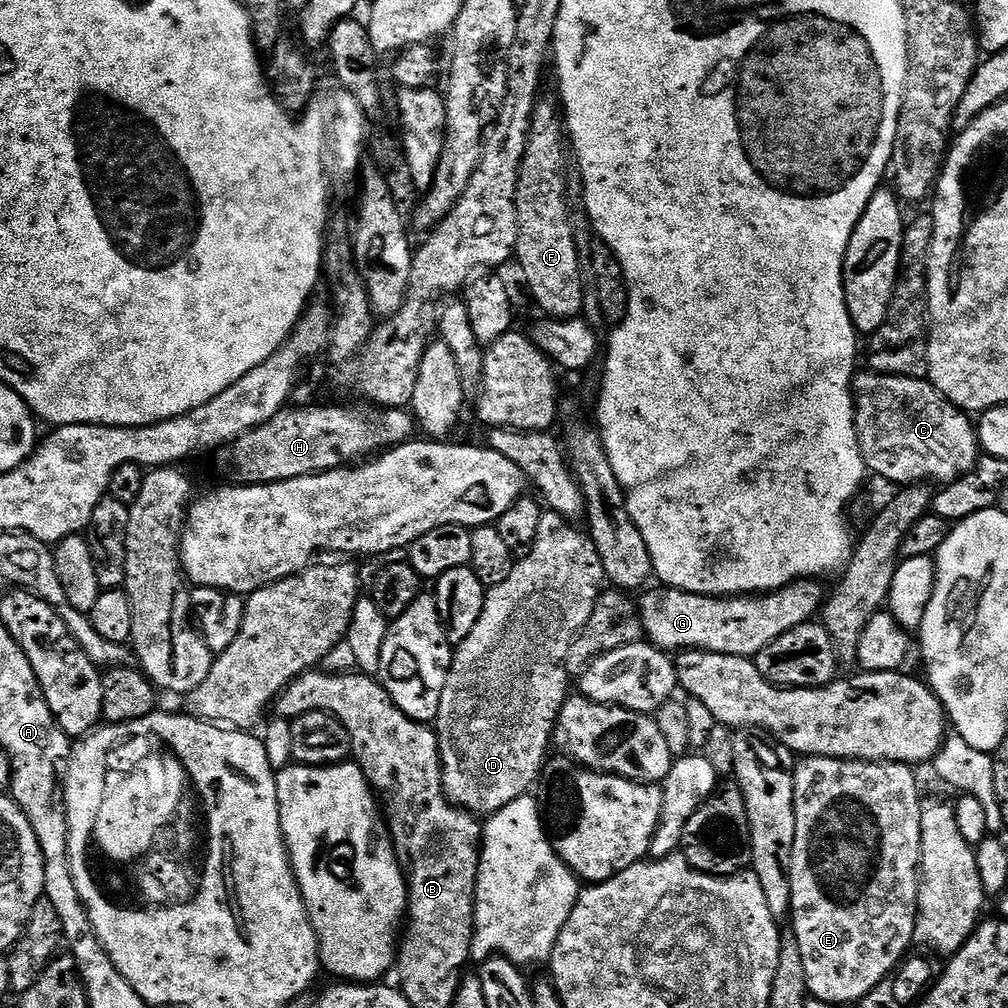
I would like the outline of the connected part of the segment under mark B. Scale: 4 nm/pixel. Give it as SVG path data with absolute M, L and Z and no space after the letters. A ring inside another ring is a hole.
M309 670L303 676L296 677L281 692L275 701L274 710L275 708L281 719L289 720L306 713L330 713L342 722L350 734L351 757L362 769L373 791L380 795L385 817L392 823L390 831L396 856L407 882L407 915L413 916L413 920L407 921L408 933L405 936L403 933L402 943L398 948L404 953L404 968L398 972L399 979L405 980L405 984L402 984L403 991L411 994L411 1002L416 1006L423 1002L424 996L432 1004L451 1005L460 991L460 967L466 962L469 963L471 957L470 947L475 932L475 886L479 870L479 861L474 850L481 846L483 825L477 822L479 819L473 813L449 803L444 795L443 768L435 729L407 717L395 705L385 687L371 675L362 672L327 673L323 670ZM377 730L390 732L391 739L388 744L382 744Z

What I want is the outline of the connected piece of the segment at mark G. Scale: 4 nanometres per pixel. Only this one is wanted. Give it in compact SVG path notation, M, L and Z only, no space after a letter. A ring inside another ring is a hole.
M797 582L778 592L767 594L750 594L737 598L717 598L714 596L699 596L696 593L683 592L681 588L656 586L653 592L645 591L644 597L638 600L640 625L644 628L644 636L655 647L676 654L681 650L697 652L713 652L727 656L746 656L755 658L768 644L779 636L786 634L799 624L811 621L821 611L822 596L816 582Z

